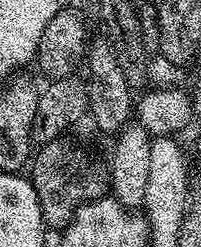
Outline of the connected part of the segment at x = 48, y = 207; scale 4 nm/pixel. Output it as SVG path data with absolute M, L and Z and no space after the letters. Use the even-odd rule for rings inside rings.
M62 136L44 143L32 159L31 181L41 209L41 221L49 228L68 226L73 213L110 193L109 172L104 161L96 162L81 146L76 146L69 136ZM58 226L58 227L57 227Z

